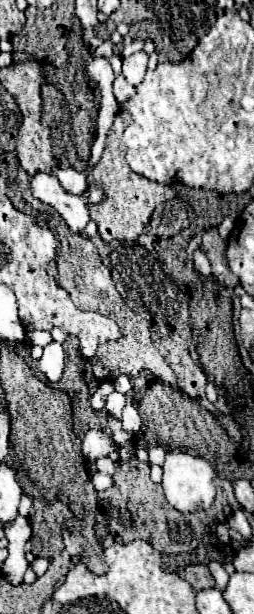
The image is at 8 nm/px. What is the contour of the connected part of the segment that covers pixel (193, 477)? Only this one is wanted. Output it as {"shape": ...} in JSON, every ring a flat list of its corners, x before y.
{"shape":[[178,449,168,451,166,463,164,463,164,477,162,477,162,489,164,489,166,501,182,513,194,513,194,511,208,509,216,495,216,487,212,483,214,475,216,473,206,459,190,455,186,451,178,451]]}

